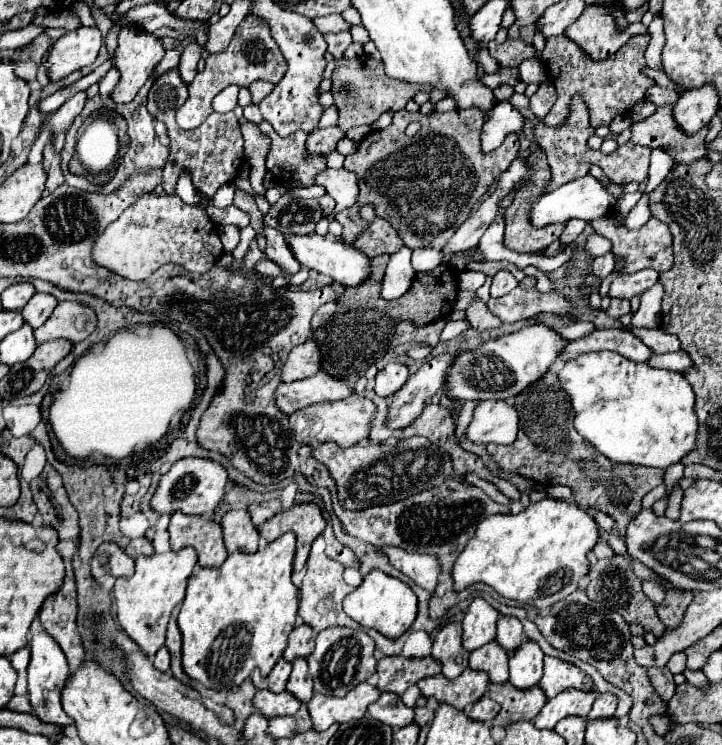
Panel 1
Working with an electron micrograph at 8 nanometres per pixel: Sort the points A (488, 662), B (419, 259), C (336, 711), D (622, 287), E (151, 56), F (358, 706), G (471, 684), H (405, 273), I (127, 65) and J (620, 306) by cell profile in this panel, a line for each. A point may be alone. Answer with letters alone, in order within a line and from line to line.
A
B
C F
D
E I
G
H
J

